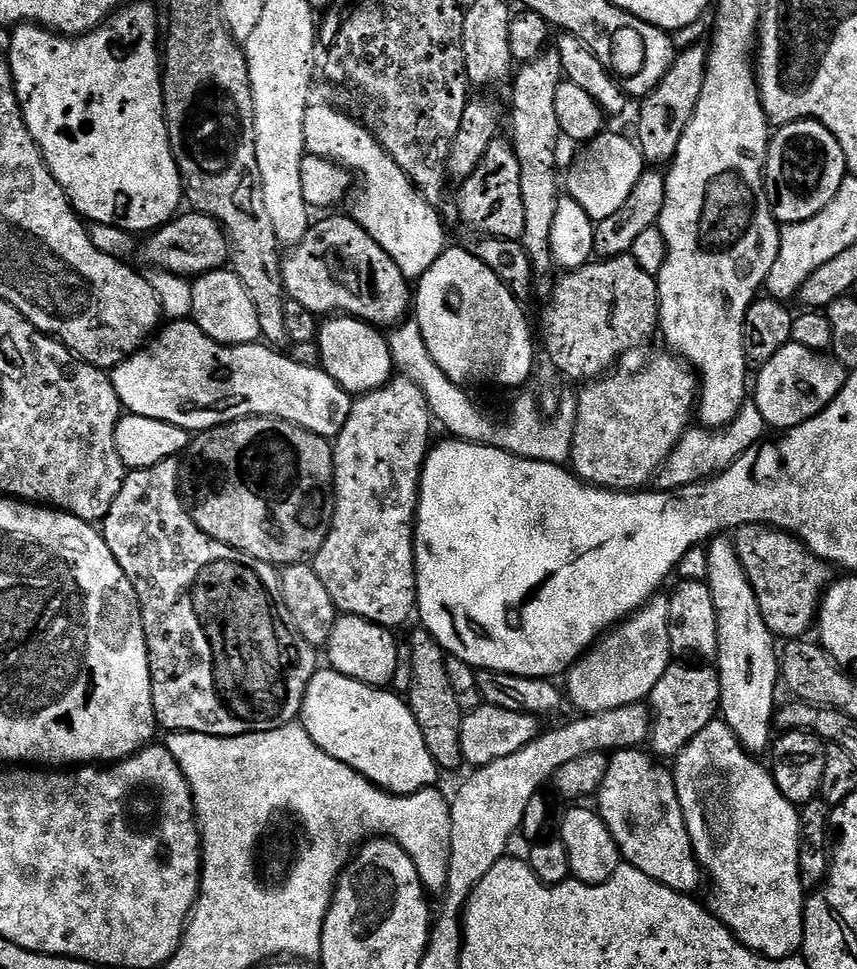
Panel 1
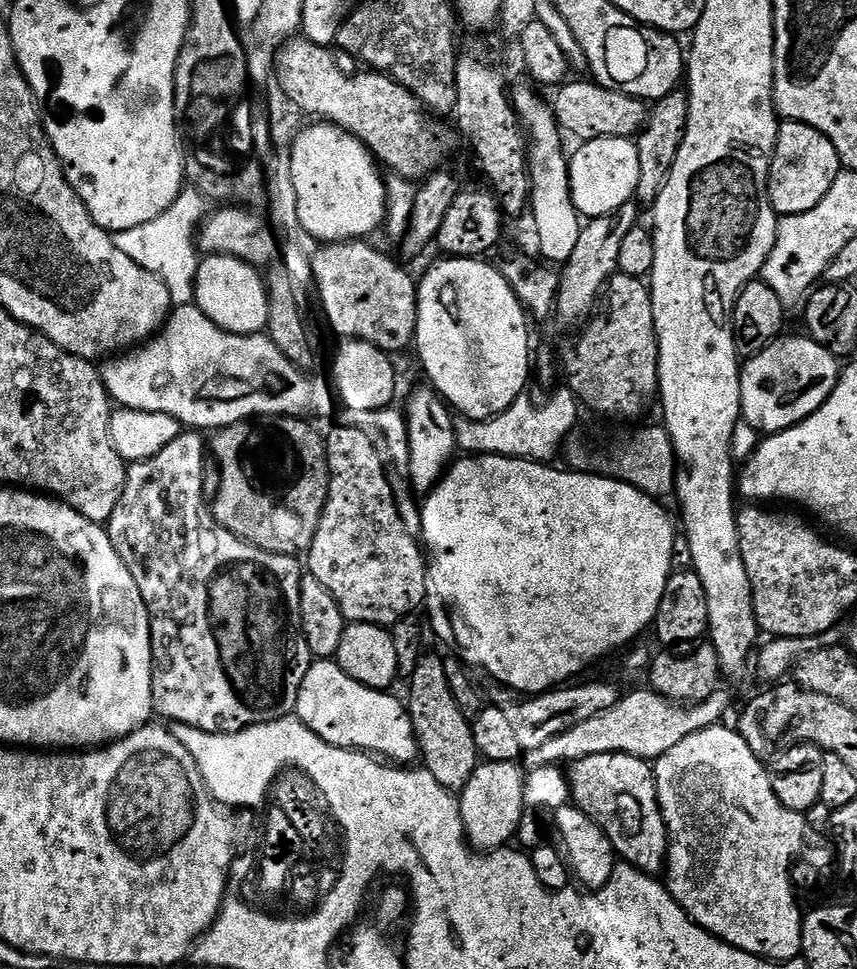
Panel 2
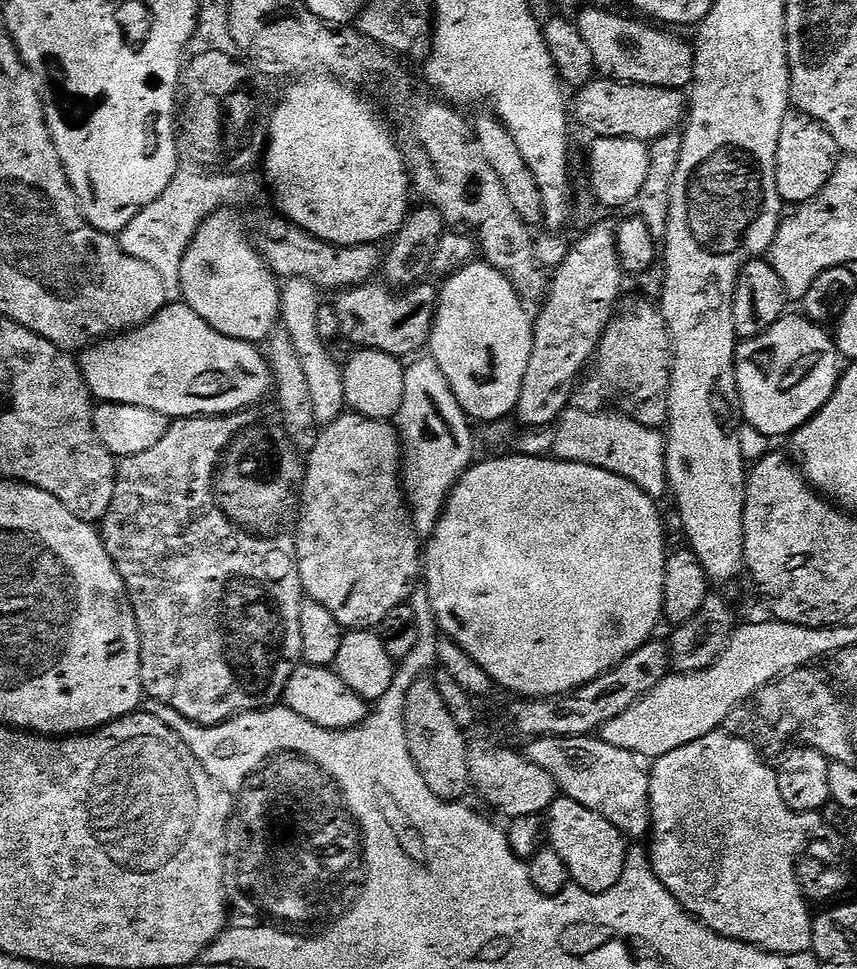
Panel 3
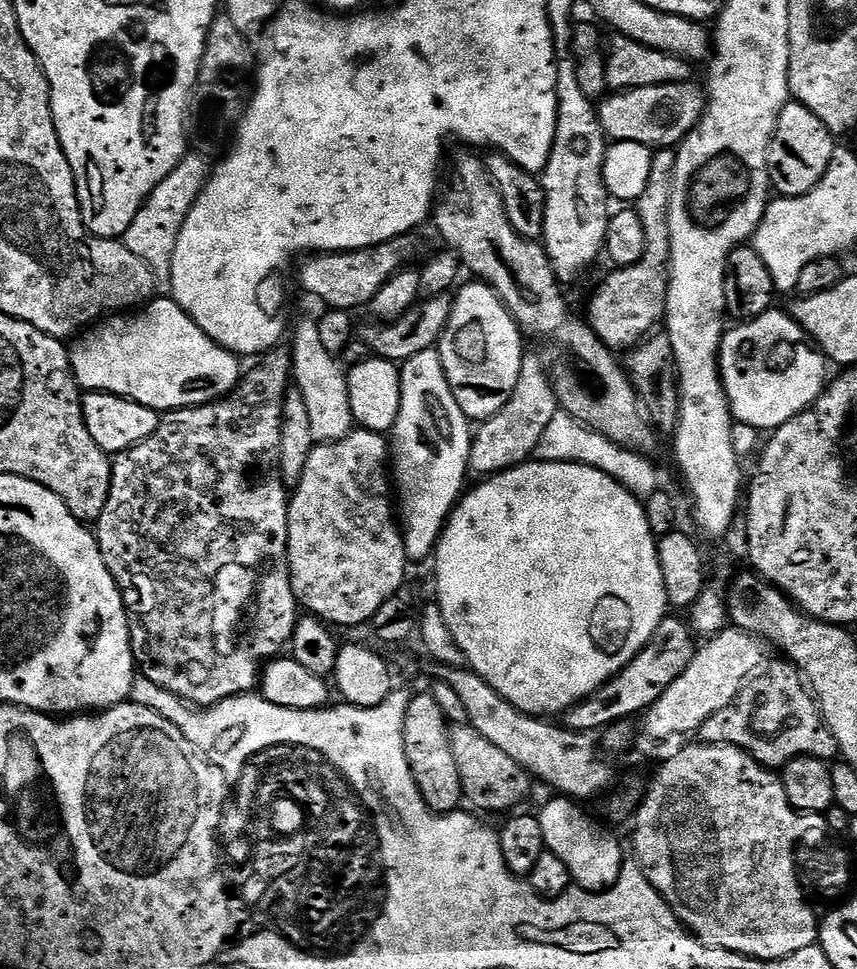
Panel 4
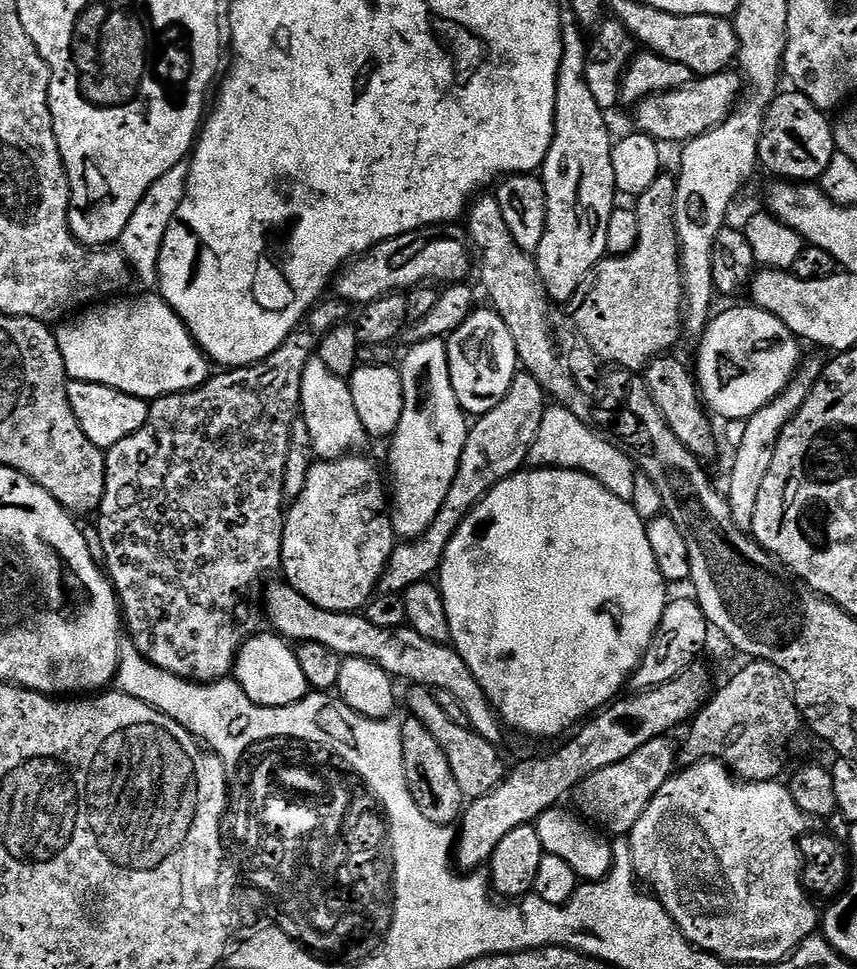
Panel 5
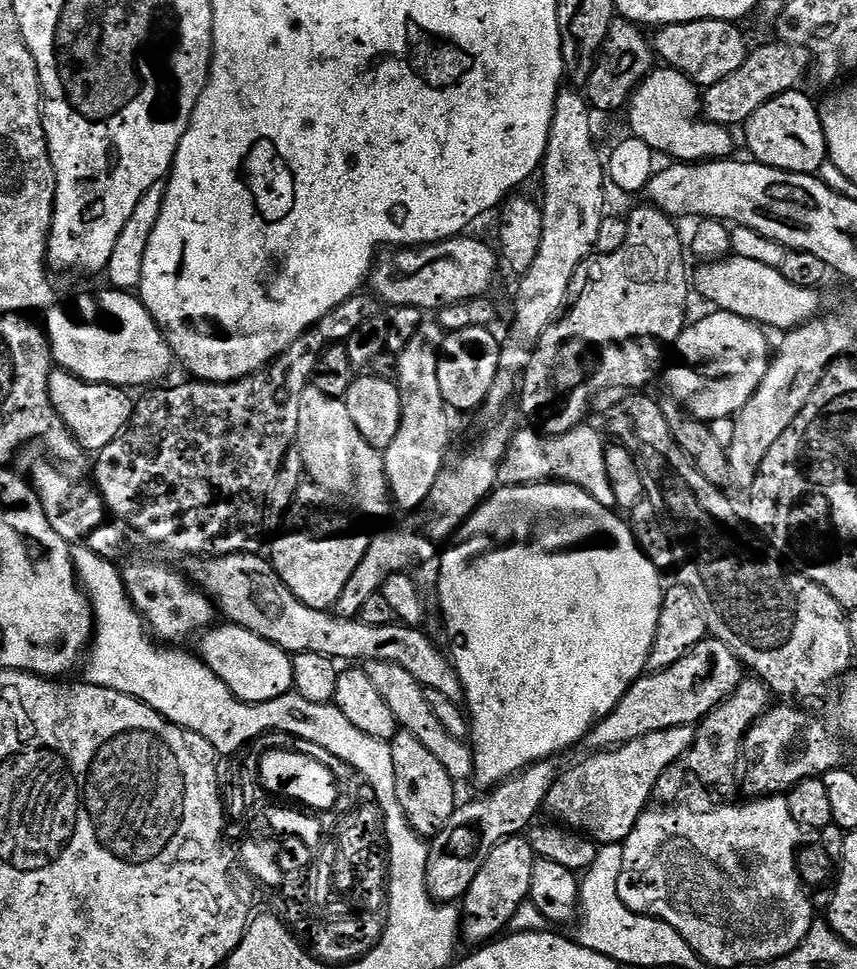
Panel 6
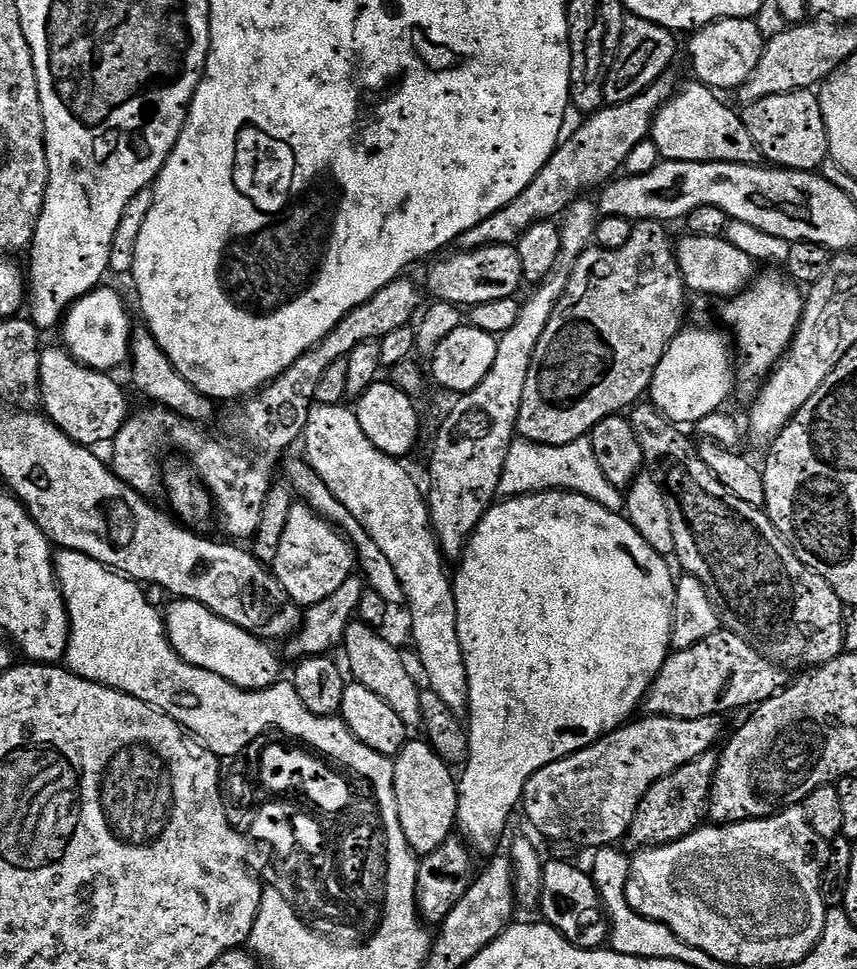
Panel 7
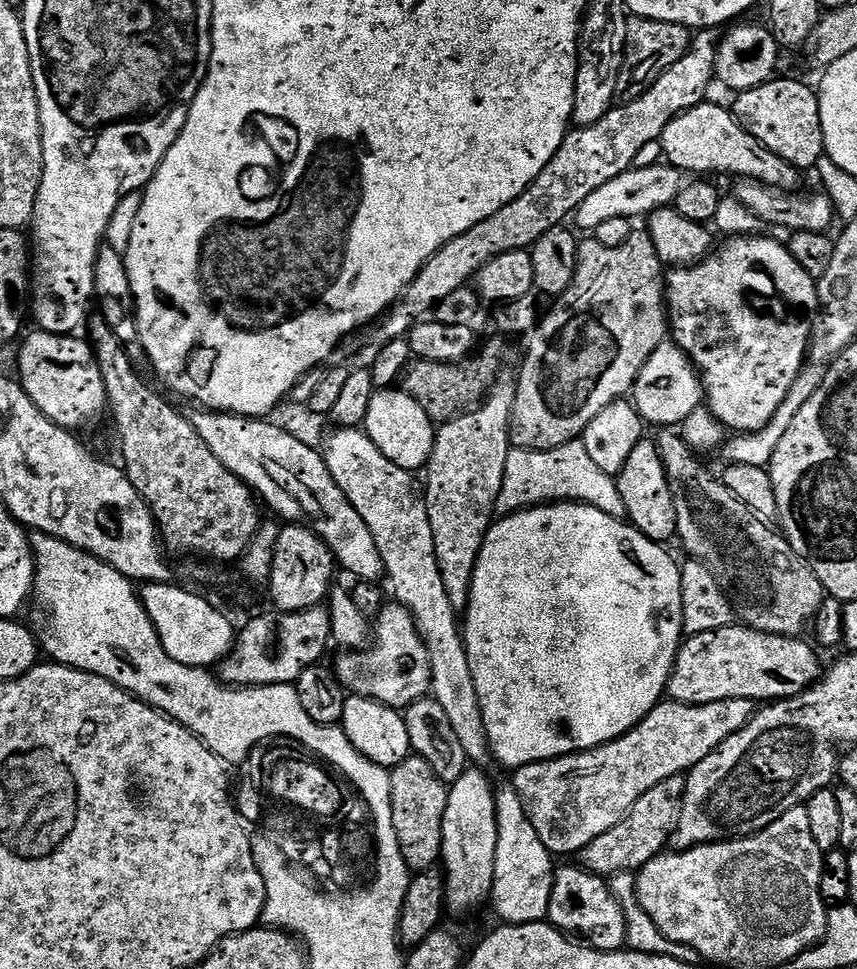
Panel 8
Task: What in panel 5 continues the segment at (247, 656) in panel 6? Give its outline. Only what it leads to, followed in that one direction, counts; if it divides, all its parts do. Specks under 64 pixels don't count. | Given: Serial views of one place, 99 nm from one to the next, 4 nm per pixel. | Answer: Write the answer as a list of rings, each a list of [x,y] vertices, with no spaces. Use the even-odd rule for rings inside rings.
[[[257,634],[249,637],[240,646],[236,656],[234,679],[242,686],[246,698],[258,706],[281,708],[298,702],[307,696],[310,689],[306,682],[306,674],[302,674],[302,666],[298,666],[296,648],[283,636],[275,634]]]

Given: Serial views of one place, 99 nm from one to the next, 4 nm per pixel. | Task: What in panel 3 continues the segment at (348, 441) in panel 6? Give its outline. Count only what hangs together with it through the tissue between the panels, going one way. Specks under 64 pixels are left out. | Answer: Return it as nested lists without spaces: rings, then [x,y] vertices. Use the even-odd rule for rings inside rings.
[[[284,280],[280,289],[280,318],[282,328],[288,332],[302,360],[303,373],[310,386],[311,401],[314,402],[314,418],[320,426],[333,424],[345,411],[344,369],[333,358],[329,345],[320,337],[321,289],[315,288],[309,280]]]

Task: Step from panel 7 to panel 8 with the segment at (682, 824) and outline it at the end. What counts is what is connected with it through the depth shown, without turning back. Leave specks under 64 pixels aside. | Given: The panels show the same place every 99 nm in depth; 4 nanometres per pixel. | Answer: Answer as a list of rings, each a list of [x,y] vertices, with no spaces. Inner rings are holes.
[[[683,775],[666,778],[658,782],[658,786],[646,790],[646,794],[642,794],[638,802],[634,802],[634,806],[626,814],[626,818],[618,822],[618,826],[606,830],[606,834],[598,834],[594,842],[580,851],[579,867],[593,876],[605,878],[614,877],[619,872],[635,874],[646,867],[655,856],[661,855],[669,847],[682,810],[685,790],[686,779]]]

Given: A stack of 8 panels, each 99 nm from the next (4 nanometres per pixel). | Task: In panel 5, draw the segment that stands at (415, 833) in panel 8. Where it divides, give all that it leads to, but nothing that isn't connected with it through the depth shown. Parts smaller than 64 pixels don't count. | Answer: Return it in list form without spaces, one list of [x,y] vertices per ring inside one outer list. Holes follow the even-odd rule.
[[[415,718],[405,719],[401,723],[402,730],[402,758],[406,778],[410,786],[410,794],[414,802],[418,802],[418,810],[430,818],[430,822],[438,822],[449,826],[455,825],[462,815],[466,799],[462,790],[455,782],[454,773],[450,770],[450,762],[439,746],[437,739],[423,723]]]

